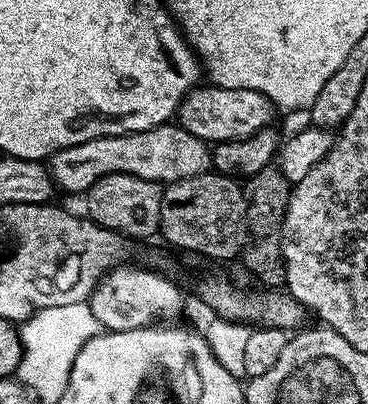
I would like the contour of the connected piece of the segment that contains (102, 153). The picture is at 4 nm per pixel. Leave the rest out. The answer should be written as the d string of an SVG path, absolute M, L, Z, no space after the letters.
M169 123L167 125L155 125L153 129L138 131L137 133L123 133L113 137L95 137L86 143L78 143L74 147L59 149L50 158L50 172L52 180L57 186L60 185L68 193L87 194L88 188L98 180L99 177L125 173L126 175L138 175L142 179L150 179L157 183L177 181L183 177L193 177L205 172L210 165L209 142L190 135L190 131L180 128L179 124Z

